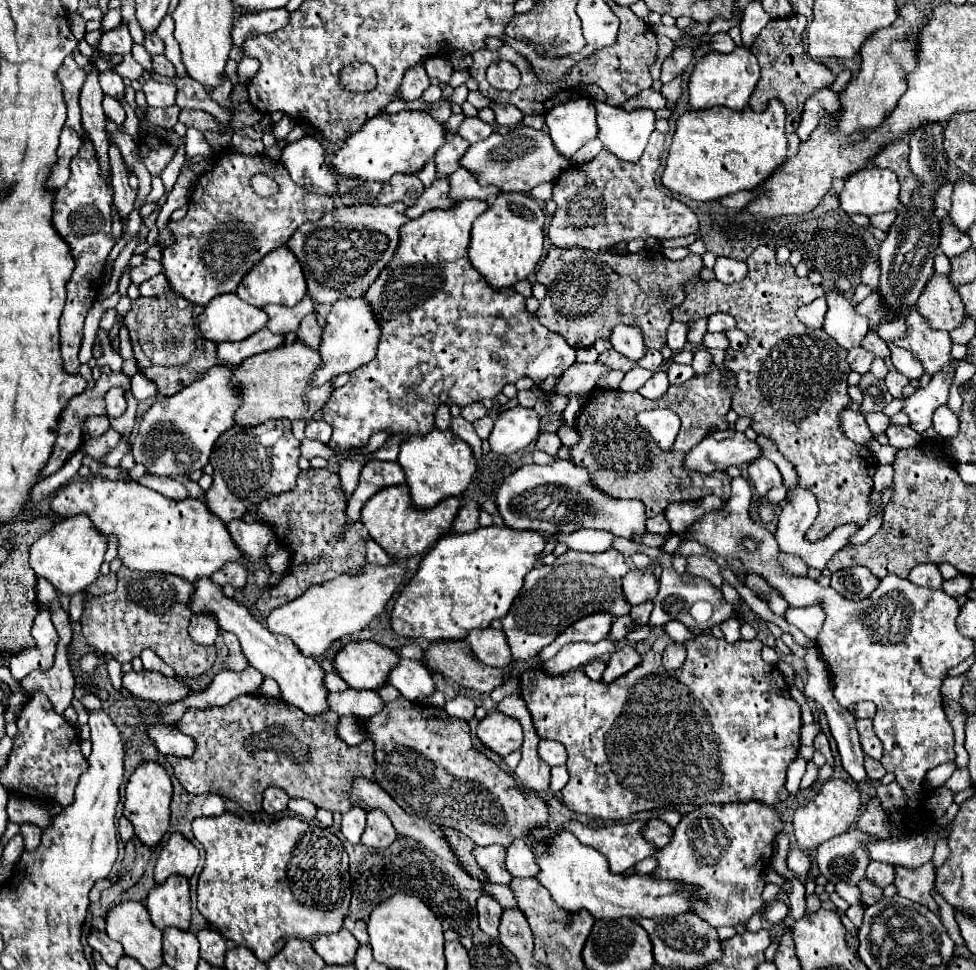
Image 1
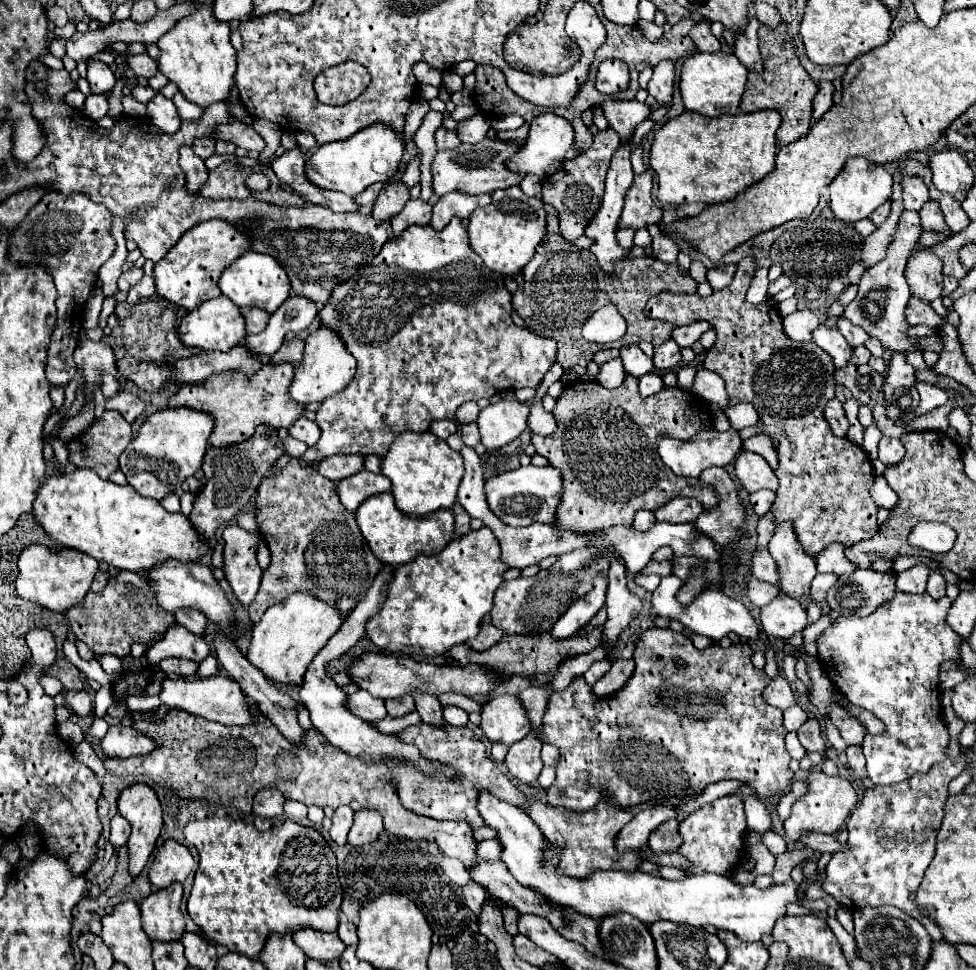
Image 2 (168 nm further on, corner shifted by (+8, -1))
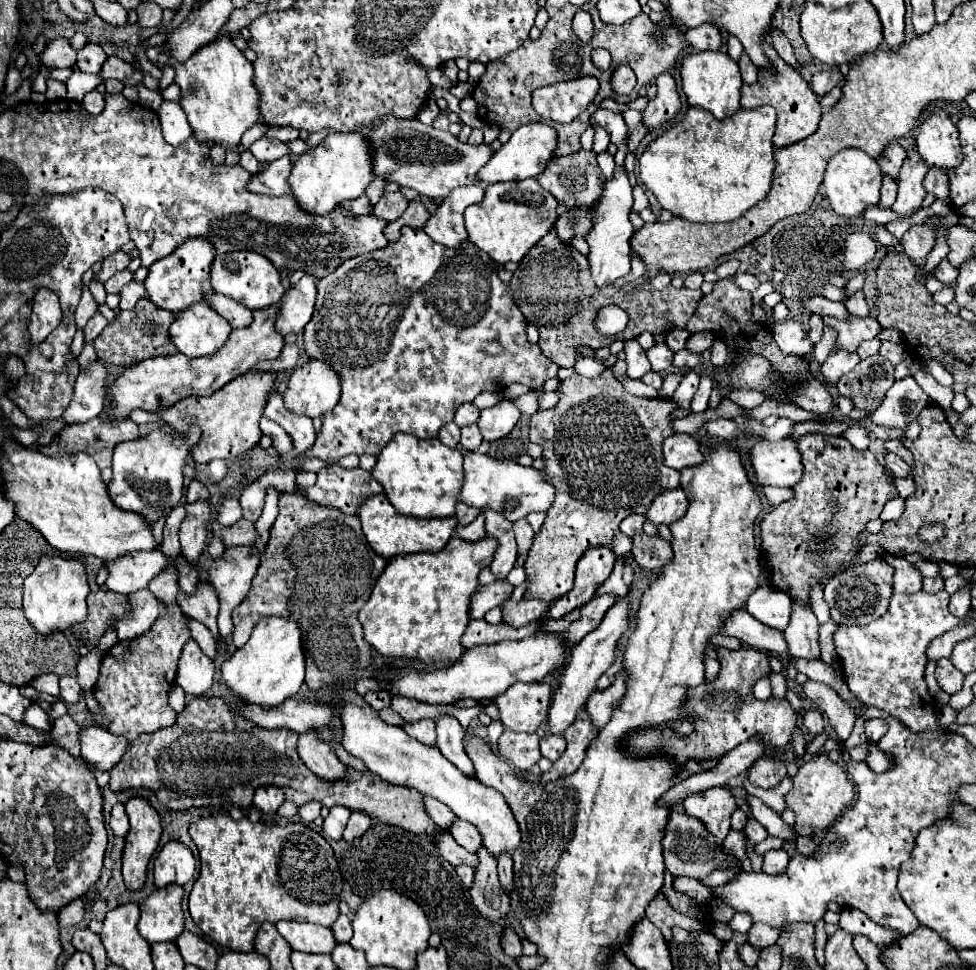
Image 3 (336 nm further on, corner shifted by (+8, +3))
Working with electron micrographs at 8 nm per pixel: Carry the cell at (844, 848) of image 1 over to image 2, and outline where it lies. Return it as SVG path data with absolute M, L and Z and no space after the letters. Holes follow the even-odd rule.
M801 848L801 850L793 850L793 852L785 852L781 856L777 856L775 862L775 870L773 870L773 882L787 882L789 874L795 866L807 862L807 860L817 860L815 850L811 848Z

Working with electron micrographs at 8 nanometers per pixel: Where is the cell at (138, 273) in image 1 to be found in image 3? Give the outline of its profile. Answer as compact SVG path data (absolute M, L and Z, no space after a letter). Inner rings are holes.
M129 270L117 272L115 276L111 276L111 278L105 282L105 290L107 290L109 294L117 294L127 282L131 282L131 278L133 278L133 274L131 274Z

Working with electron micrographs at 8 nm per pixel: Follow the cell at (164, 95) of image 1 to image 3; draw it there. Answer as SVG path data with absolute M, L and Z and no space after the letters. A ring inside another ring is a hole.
M163 102L159 108L159 120L163 126L163 138L171 146L183 144L193 132L187 124L187 116L183 116L183 108L177 102Z

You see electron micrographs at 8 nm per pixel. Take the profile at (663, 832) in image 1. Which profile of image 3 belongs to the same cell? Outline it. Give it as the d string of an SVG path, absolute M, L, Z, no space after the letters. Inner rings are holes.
M671 812L671 818L667 822L665 838L663 838L663 856L665 866L673 876L689 876L689 878L705 878L711 872L715 872L725 860L731 858L729 850L725 850L723 844L715 842L715 836L705 828L705 824L685 812Z

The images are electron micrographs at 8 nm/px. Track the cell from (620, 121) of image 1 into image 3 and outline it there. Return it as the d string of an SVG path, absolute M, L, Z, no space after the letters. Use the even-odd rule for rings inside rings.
M617 166L615 170L615 178L609 180L603 188L603 194L601 194L601 200L599 204L595 206L595 220L593 220L593 228L591 232L587 234L587 242L589 242L589 270L591 270L591 276L595 280L595 286L597 288L603 288L603 286L609 286L613 284L617 278L625 276L629 270L631 270L631 222L629 222L629 212L631 212L631 206L633 206L633 188L631 188L631 182L629 182L629 176L625 172L623 166Z

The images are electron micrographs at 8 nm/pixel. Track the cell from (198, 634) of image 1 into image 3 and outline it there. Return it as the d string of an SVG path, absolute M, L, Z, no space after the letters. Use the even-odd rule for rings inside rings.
M189 640L189 644L183 648L183 656L179 658L177 686L181 686L185 694L201 696L213 686L213 674L213 660L203 654L195 640Z

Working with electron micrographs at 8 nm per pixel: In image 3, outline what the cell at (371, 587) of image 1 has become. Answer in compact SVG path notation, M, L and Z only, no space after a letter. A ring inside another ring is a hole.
M269 616L259 622L253 628L249 642L235 650L235 654L221 666L221 680L237 700L243 704L257 704L265 710L295 696L303 684L303 676L305 656L301 648L299 624L279 616Z

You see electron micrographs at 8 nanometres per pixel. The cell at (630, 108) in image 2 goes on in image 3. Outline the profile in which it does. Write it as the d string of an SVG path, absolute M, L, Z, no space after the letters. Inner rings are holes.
M597 110L595 114L591 114L589 124L591 126L601 126L601 128L605 128L609 132L611 142L617 144L615 162L617 162L617 166L623 166L623 160L625 160L625 156L629 152L627 144L625 144L625 140L627 140L627 124L625 124L623 116L615 114L611 110Z

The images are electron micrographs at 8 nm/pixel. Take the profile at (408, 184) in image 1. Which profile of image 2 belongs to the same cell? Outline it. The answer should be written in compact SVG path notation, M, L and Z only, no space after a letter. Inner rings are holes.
M401 180L387 182L375 200L373 216L377 220L389 220L403 210L407 200L409 200L409 186L405 186Z

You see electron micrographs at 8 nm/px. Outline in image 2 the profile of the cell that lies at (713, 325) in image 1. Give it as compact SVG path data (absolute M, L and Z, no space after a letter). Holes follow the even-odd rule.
M697 320L689 326L679 326L673 330L673 340L683 348L683 346L691 346L693 342L697 342L701 338L703 332L707 332L711 328L709 322L705 320Z

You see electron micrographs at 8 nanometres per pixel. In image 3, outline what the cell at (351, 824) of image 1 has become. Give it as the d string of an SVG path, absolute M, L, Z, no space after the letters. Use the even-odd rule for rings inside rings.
M333 806L329 810L329 816L323 822L323 832L331 840L339 840L343 836L343 830L347 826L347 820L351 816L351 810L347 806Z

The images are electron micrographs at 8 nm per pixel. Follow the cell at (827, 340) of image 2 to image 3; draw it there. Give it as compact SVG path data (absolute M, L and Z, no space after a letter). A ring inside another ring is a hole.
M831 352L831 356L821 364L821 376L823 382L829 386L835 386L839 382L839 378L847 372L851 372L855 366L859 364L859 356L857 354L849 354L849 352Z

